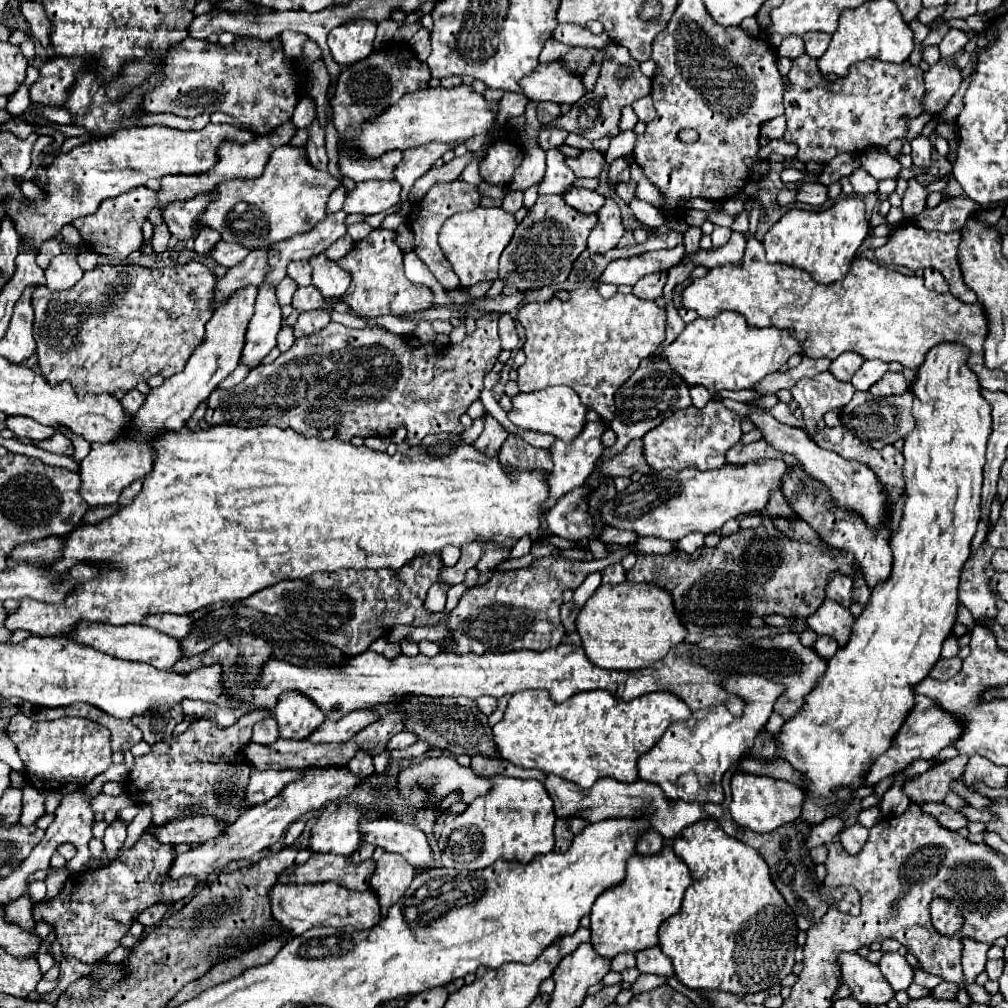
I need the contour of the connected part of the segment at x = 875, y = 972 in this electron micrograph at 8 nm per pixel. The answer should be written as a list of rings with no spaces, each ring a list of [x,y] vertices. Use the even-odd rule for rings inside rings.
[[[842,953],[838,959],[842,969],[842,983],[850,987],[852,997],[864,1005],[882,1005],[894,999],[894,989],[884,979],[878,965],[860,957],[858,953]]]

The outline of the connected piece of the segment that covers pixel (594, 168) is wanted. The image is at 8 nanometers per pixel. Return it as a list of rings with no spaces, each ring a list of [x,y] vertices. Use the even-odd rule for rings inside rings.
[[[584,149],[578,157],[566,157],[566,163],[570,163],[576,177],[598,177],[602,173],[604,155],[596,149]]]

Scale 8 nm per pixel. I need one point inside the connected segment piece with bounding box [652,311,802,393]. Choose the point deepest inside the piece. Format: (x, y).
(722, 353)

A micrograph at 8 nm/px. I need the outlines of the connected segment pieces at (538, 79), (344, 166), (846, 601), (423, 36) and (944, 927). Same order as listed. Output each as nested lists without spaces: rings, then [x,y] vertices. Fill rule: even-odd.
[[[560,61],[538,65],[530,75],[522,77],[518,83],[522,87],[522,93],[530,101],[552,101],[552,103],[566,103],[574,105],[586,91],[580,83],[580,75],[564,71],[560,67]]]
[[[390,151],[380,159],[352,159],[348,155],[340,155],[340,171],[344,177],[352,181],[392,181],[394,167],[402,161],[402,151]]]
[[[834,575],[828,581],[826,587],[826,595],[838,603],[842,603],[846,609],[850,607],[852,601],[852,579],[850,577],[842,577],[842,575]]]
[[[421,27],[412,37],[409,44],[415,56],[420,61],[426,62],[431,54],[430,32],[425,27]]]
[[[934,899],[930,909],[932,909],[932,923],[934,923],[934,927],[938,927],[938,931],[942,935],[956,933],[962,927],[964,919],[962,919],[958,907],[948,903],[946,899]]]

